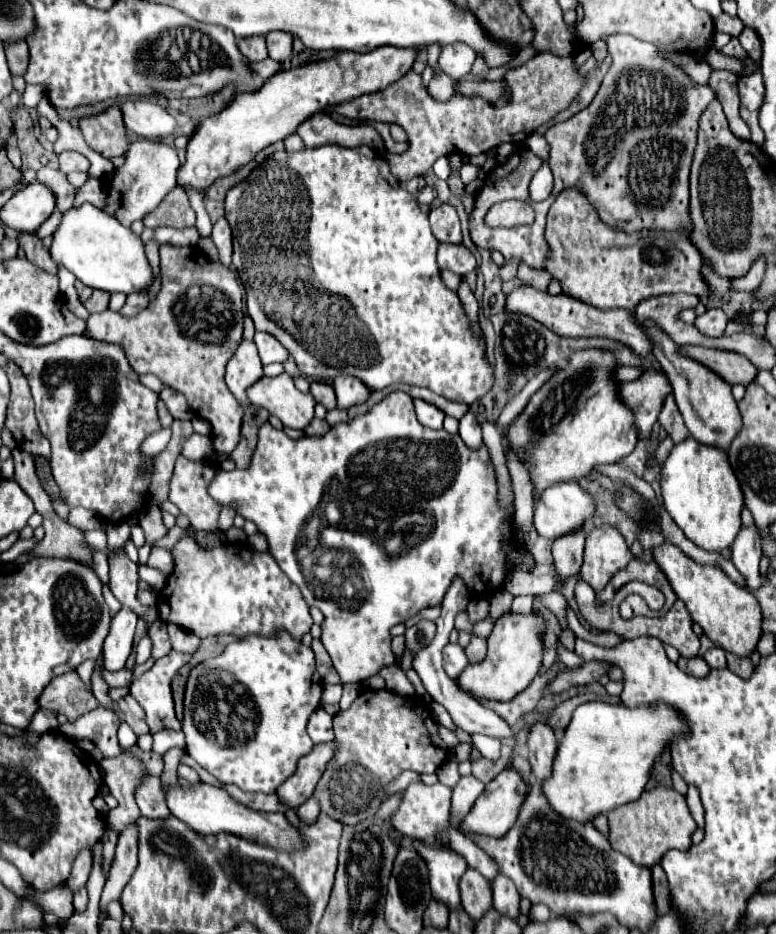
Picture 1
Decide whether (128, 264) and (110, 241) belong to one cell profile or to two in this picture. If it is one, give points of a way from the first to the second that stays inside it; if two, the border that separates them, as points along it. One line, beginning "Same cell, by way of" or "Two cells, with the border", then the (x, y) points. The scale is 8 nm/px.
Same cell, by way of (121, 253)

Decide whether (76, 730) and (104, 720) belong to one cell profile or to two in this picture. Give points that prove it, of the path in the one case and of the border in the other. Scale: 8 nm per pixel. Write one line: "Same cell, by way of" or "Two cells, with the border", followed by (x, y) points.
Same cell, by way of (90, 721)

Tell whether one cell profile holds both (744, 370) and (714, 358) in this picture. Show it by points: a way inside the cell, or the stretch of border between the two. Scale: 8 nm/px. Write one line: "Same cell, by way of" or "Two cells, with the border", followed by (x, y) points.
Same cell, by way of (728, 369)

